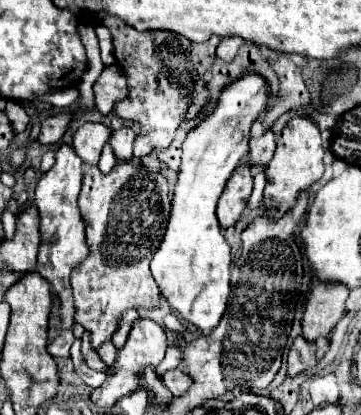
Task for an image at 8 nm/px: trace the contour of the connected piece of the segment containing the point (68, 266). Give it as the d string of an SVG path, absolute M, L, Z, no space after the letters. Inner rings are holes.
M59 146L55 152L55 164L49 172L45 172L35 190L35 204L41 214L41 238L43 246L39 250L37 258L37 272L55 288L55 292L61 298L61 320L63 320L63 332L49 344L49 354L71 358L69 350L73 344L73 332L71 324L75 318L75 302L73 302L73 290L71 290L71 272L77 268L87 256L89 246L85 238L85 222L81 216L81 210L77 206L77 198L81 192L81 178L83 178L83 160L77 156L73 146Z

